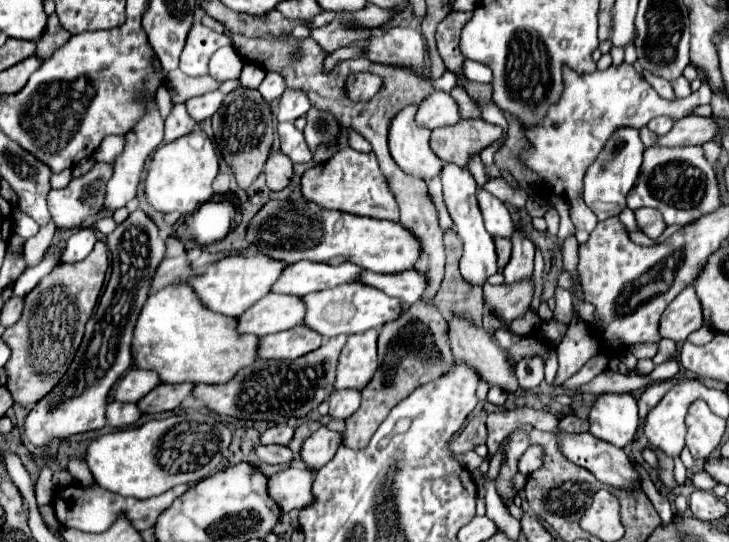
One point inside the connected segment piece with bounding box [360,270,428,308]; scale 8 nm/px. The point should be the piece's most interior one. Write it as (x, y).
(409, 286)

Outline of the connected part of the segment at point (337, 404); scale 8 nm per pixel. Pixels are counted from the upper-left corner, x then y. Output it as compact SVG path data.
M336 390L332 392L328 404L330 404L332 418L348 418L360 406L360 392L358 390Z

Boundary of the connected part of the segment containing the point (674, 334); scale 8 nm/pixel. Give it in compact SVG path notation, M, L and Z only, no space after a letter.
M686 286L664 310L660 336L670 338L674 342L684 342L690 332L698 330L704 324L702 304L696 296L694 286Z

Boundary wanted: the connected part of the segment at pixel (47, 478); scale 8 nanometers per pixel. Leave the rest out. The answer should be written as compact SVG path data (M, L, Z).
M46 466L46 468L42 468L42 472L40 472L38 480L36 480L36 500L38 500L38 506L50 504L52 502L52 496L54 496L52 470Z

